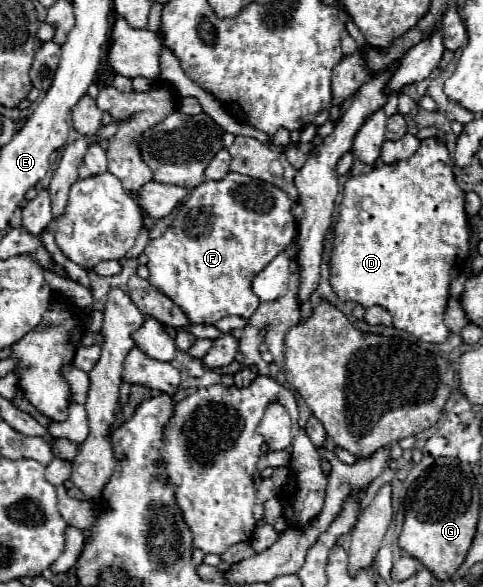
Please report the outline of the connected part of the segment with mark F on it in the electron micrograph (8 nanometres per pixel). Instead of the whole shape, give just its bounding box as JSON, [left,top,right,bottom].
[144,173,296,325]

